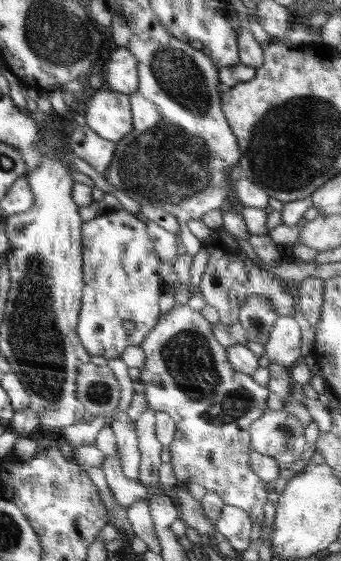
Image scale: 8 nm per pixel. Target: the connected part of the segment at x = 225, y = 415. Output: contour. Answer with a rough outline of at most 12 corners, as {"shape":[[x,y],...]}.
{"shape":[[175,305],[139,348],[174,420],[178,482],[263,529],[249,427],[269,389],[200,312]]}

